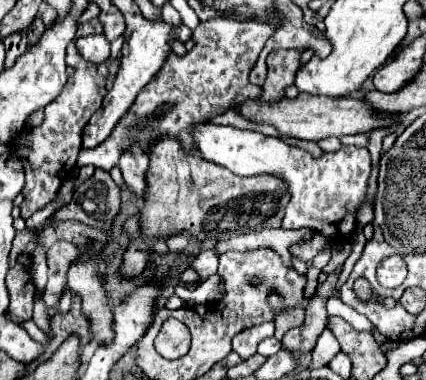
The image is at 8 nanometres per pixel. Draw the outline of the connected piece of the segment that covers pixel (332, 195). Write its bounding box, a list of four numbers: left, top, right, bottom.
[194,123,372,243]

